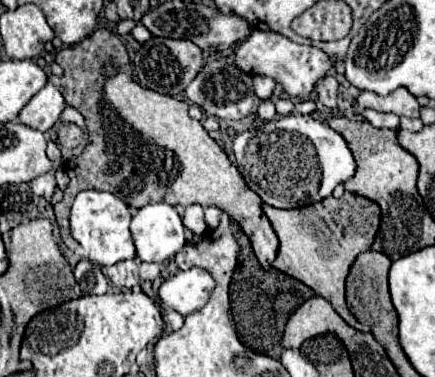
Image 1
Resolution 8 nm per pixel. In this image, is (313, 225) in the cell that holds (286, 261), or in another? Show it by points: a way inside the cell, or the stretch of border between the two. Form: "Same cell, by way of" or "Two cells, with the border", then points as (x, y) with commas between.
Same cell, by way of (294, 241)

